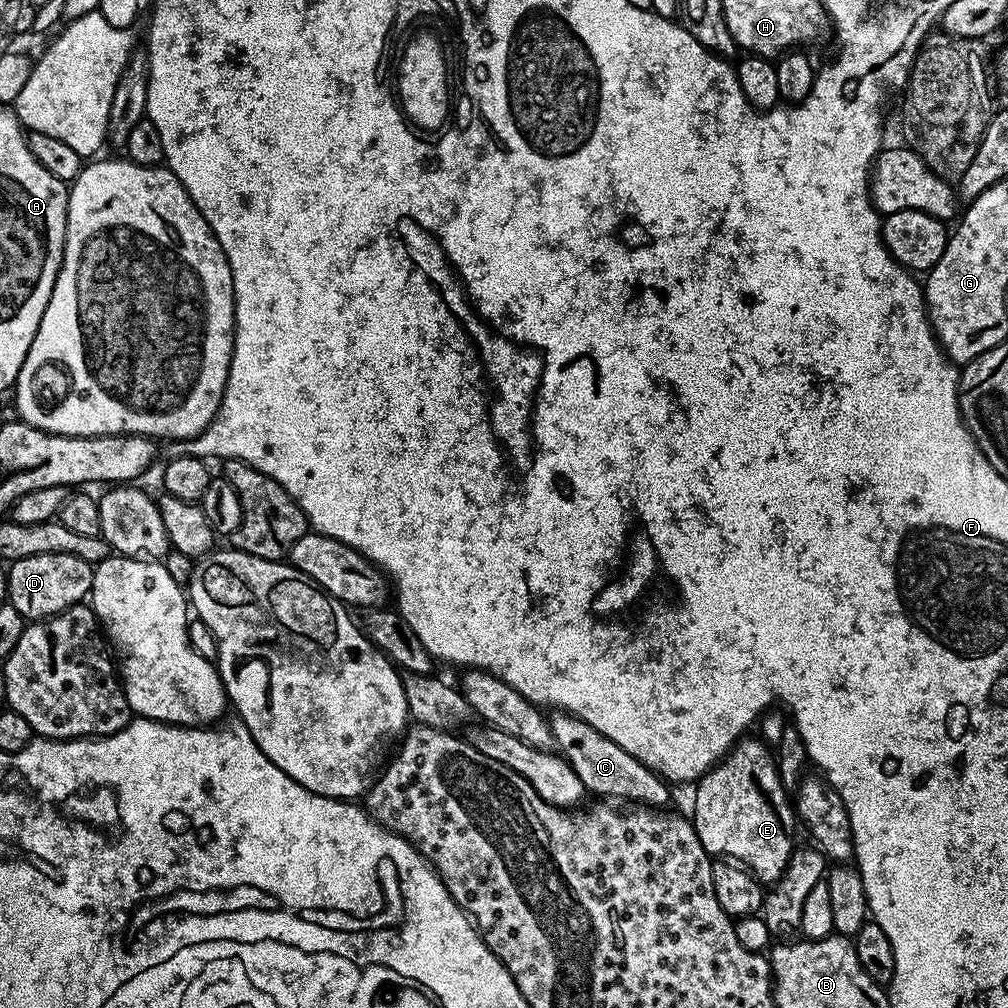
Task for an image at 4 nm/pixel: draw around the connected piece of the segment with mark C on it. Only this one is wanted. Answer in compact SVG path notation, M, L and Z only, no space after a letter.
M553 711L550 723L556 739L555 751L563 756L574 774L582 778L585 793L592 795L593 792L596 798L611 798L613 801L636 800L632 802L640 806L664 806L667 802L669 785L642 761L634 758L634 754L622 750L618 742L610 742L606 734L598 734L594 726L582 722L568 712Z

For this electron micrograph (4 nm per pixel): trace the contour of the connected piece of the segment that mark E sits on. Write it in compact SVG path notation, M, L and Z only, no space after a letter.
M749 738L741 739L739 742L732 745L732 751L719 761L713 767L712 771L707 772L705 776L701 776L696 788L696 801L692 804L692 812L690 811L690 819L693 826L696 827L698 838L702 842L702 846L707 850L708 855L713 858L727 858L745 868L760 881L761 885L771 886L775 884L776 879L781 876L786 870L788 859L792 857L794 851L794 843L792 844L792 824L794 825L794 804L790 799L789 789L782 786L780 775L776 769L776 757L771 747L767 748L760 740L748 740Z

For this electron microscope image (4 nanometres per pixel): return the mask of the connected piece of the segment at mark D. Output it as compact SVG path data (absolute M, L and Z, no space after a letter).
M42 553L37 556L24 557L21 560L11 561L8 572L8 596L7 599L22 614L25 621L39 622L56 616L67 608L73 608L75 604L81 603L92 591L93 565L82 558L70 553Z

